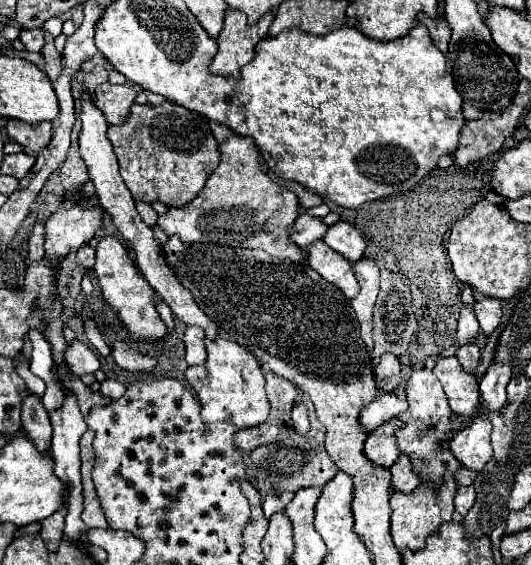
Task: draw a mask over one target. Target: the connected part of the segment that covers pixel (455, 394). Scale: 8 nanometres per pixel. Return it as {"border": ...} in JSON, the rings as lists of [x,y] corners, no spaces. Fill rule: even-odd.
{"border":[[[456,356],[438,358],[432,372],[442,384],[450,410],[462,416],[472,416],[476,406],[480,404],[478,380],[472,374],[464,372]]]}

